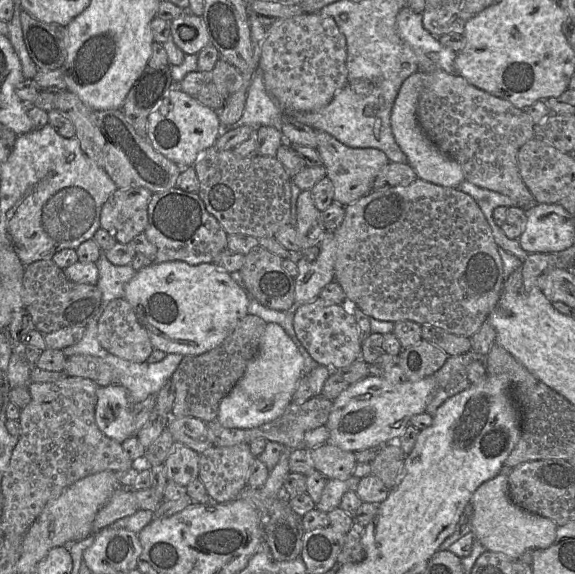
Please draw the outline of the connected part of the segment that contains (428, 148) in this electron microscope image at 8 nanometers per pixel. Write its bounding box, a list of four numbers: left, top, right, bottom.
[390,71,465,188]

